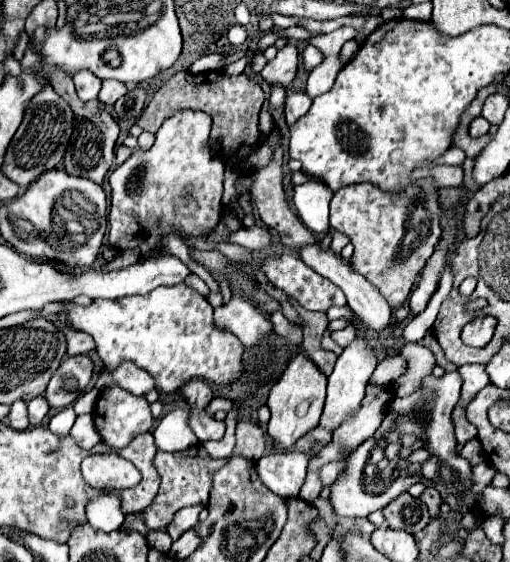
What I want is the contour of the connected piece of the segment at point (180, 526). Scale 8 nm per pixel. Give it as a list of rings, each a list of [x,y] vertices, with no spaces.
[[[195,504],[195,506],[181,508],[179,512],[175,512],[171,524],[167,524],[163,530],[165,530],[173,540],[177,540],[187,528],[195,528],[195,526],[197,526],[197,522],[199,522],[199,512],[201,512],[203,508],[205,508],[203,504]]]

